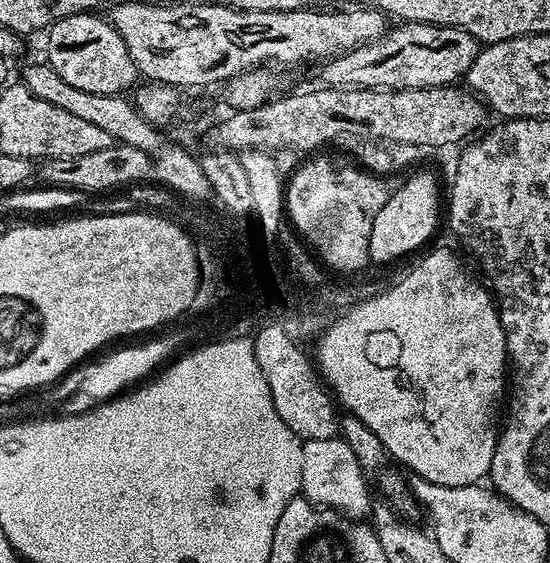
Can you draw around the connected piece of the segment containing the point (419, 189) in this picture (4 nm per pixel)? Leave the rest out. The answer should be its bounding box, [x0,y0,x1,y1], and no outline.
[370,174,438,262]

